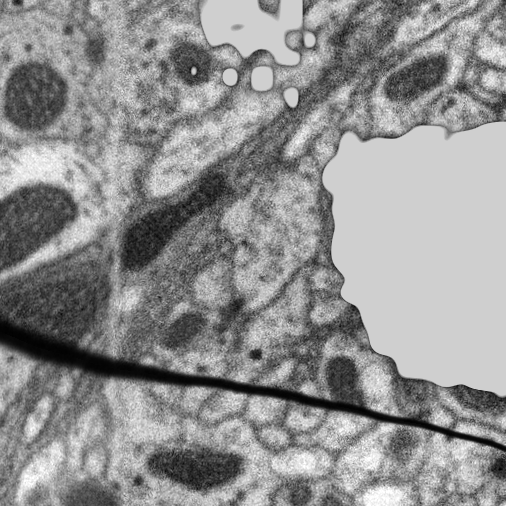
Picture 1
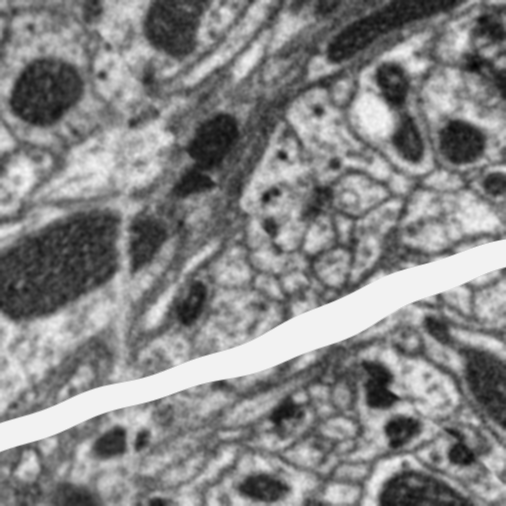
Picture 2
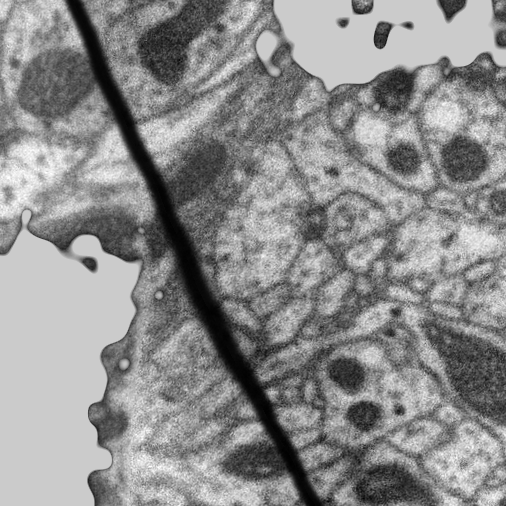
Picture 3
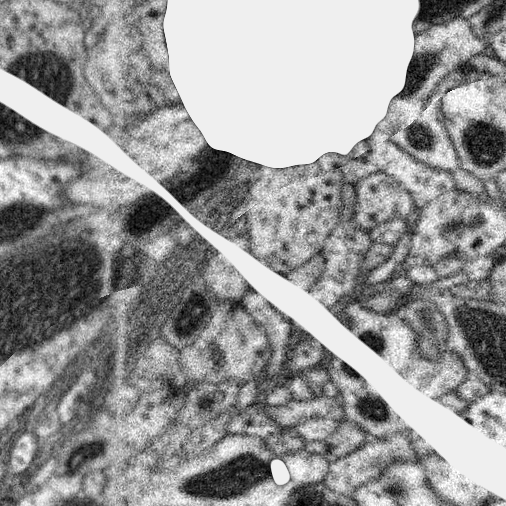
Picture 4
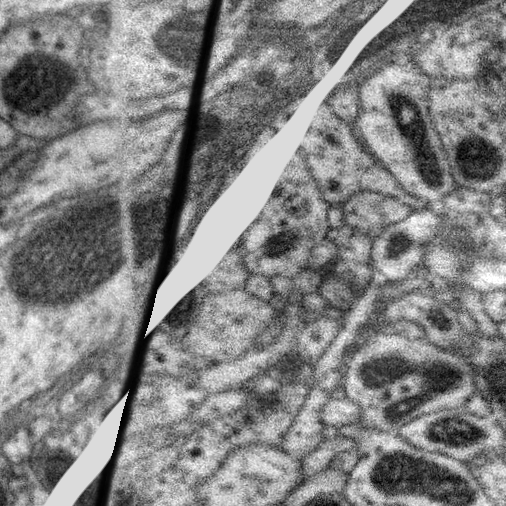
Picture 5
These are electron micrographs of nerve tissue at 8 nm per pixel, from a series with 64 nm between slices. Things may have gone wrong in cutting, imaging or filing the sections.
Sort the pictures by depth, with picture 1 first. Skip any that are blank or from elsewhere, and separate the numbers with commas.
1, 4, 3, 2, 5

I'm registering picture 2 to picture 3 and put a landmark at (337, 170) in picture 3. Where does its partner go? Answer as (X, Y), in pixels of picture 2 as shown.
(342, 150)

